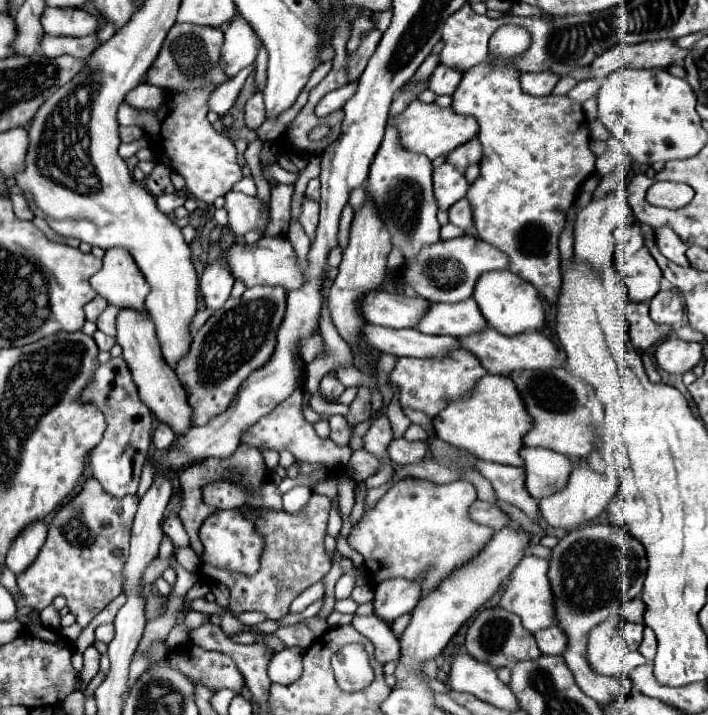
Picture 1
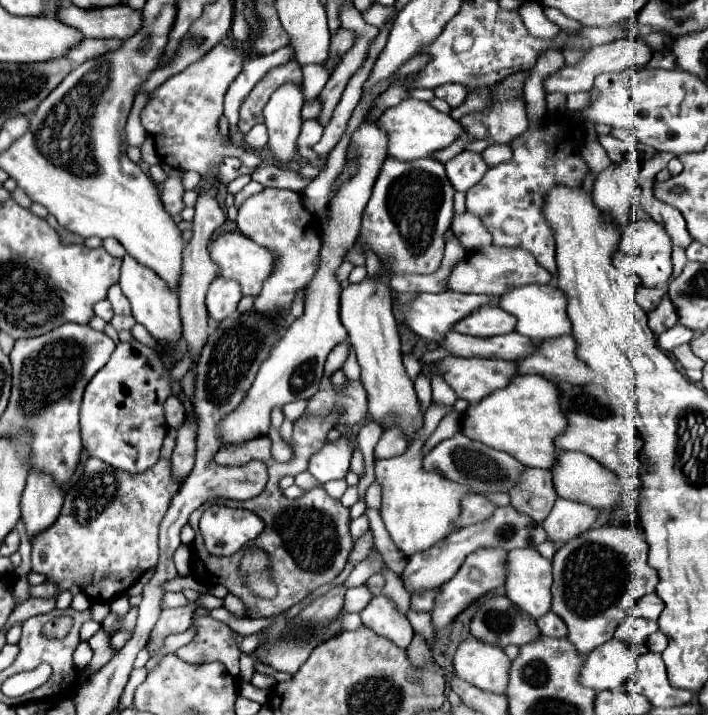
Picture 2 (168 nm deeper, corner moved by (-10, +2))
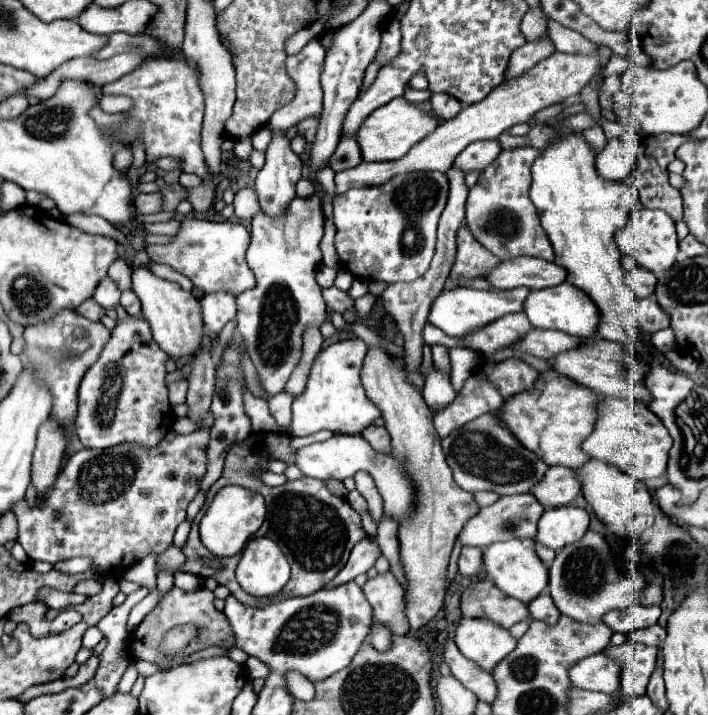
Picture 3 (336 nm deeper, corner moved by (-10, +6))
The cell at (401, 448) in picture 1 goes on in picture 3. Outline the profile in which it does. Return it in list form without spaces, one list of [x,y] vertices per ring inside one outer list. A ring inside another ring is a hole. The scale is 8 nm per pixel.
[[[367,426],[361,436],[365,440],[369,440],[369,444],[377,450],[377,452],[383,452],[383,454],[389,454],[391,452],[391,436],[387,434],[385,428],[377,428],[377,426]]]

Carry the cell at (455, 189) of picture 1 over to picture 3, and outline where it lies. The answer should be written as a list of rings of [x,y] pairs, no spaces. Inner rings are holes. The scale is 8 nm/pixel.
[[[497,140],[491,142],[473,142],[471,146],[467,146],[467,150],[463,150],[455,162],[453,168],[461,170],[461,172],[483,172],[501,152],[501,146]]]

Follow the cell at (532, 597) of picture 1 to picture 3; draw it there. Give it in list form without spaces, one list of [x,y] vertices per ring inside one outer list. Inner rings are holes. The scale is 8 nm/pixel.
[[[511,540],[511,542],[495,542],[483,550],[483,564],[487,576],[511,598],[517,598],[525,604],[535,600],[547,588],[547,566],[535,554],[533,540]]]

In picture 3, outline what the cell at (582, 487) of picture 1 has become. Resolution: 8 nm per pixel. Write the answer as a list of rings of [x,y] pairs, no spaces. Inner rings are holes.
[[[579,506],[549,508],[541,514],[537,526],[539,532],[535,540],[553,550],[561,550],[563,546],[579,540],[587,532],[589,514]]]

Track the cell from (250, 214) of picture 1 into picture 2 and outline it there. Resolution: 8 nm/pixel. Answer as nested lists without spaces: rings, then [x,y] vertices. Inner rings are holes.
[[[265,188],[263,192],[251,196],[239,208],[237,226],[247,238],[271,250],[271,254],[277,258],[273,272],[269,274],[267,282],[263,282],[261,294],[255,296],[253,310],[257,314],[267,314],[267,318],[271,318],[271,322],[275,322],[275,326],[279,326],[279,332],[283,334],[293,322],[293,318],[287,316],[291,314],[291,304],[297,292],[307,288],[307,284],[311,282],[313,274],[319,268],[321,238],[313,238],[319,234],[319,220],[315,218],[315,214],[311,214],[305,206],[302,206],[299,193],[296,195],[296,192],[291,190]]]

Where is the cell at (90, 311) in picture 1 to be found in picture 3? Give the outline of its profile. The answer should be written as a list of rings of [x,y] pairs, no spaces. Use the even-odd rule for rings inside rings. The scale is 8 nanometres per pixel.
[[[103,278],[93,294],[93,300],[101,306],[101,308],[117,308],[119,306],[119,288],[115,284],[111,284],[109,278]]]

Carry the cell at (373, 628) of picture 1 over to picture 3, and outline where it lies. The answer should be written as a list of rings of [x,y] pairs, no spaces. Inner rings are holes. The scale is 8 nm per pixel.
[[[391,572],[377,574],[363,586],[365,598],[373,608],[373,618],[387,626],[391,634],[407,634],[409,622],[405,616],[405,594]]]

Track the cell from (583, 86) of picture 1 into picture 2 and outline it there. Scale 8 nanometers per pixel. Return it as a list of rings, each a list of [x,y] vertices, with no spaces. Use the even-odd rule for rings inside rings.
[[[579,92],[579,94],[571,94],[567,96],[567,108],[569,110],[583,110],[589,102],[589,94],[587,92]]]

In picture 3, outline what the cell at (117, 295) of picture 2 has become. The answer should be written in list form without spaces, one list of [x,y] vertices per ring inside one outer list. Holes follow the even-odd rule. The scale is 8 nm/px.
[[[117,260],[111,268],[109,268],[109,274],[107,274],[121,292],[125,290],[131,290],[131,266],[125,262],[125,260]]]

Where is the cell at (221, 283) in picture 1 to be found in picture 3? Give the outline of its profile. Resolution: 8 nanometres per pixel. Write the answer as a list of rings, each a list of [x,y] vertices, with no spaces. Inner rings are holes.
[[[211,292],[205,294],[203,302],[201,302],[201,310],[203,310],[203,322],[205,326],[213,332],[219,334],[221,328],[235,318],[237,314],[237,304],[235,304],[235,294],[231,292]]]

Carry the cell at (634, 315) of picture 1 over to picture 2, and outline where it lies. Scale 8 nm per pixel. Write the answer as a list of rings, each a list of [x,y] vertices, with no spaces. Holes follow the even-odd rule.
[[[639,286],[637,288],[637,302],[639,302],[639,306],[645,312],[649,312],[649,310],[653,310],[659,304],[663,292],[665,292],[663,288],[645,288],[645,286]]]

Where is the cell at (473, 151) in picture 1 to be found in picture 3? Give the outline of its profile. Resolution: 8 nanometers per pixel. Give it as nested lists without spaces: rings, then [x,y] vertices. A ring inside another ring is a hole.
[[[543,38],[543,42],[527,42],[511,56],[503,82],[511,82],[523,76],[527,70],[531,70],[531,66],[539,64],[543,58],[549,58],[553,52],[555,52],[555,46],[549,38]]]

